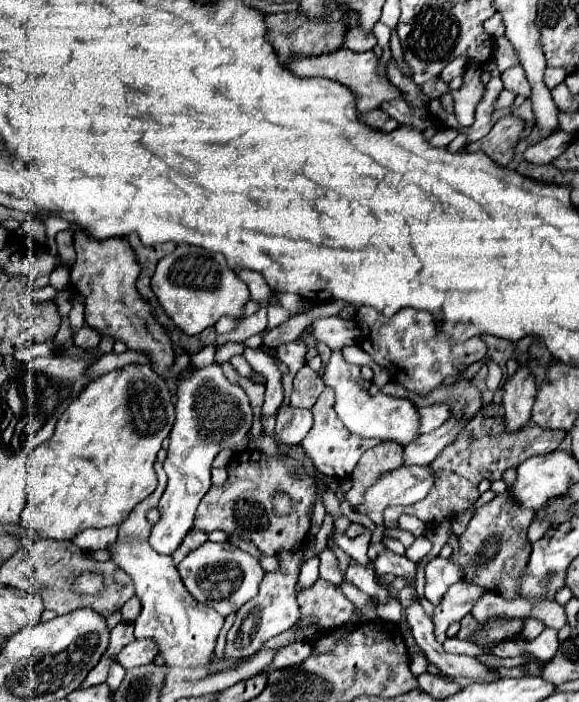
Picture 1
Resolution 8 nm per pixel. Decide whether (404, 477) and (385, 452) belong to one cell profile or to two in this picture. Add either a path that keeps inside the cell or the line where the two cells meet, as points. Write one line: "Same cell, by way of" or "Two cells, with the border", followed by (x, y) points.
Two cells, with the border (356, 508), (363, 503), (363, 496), (368, 487), (371, 487), (384, 473), (399, 469), (402, 465)

